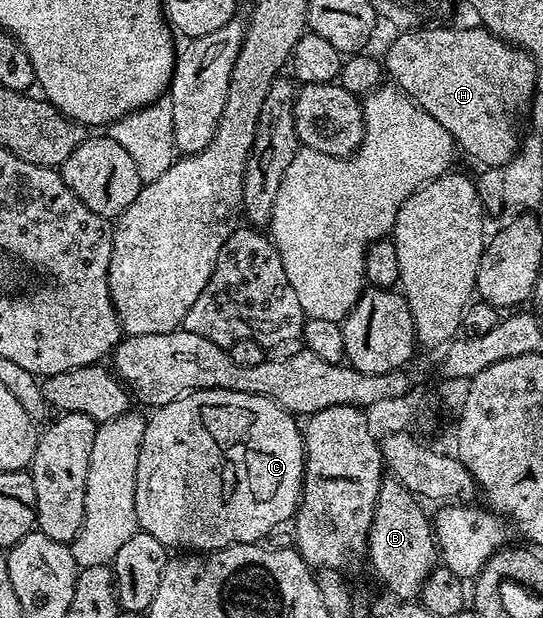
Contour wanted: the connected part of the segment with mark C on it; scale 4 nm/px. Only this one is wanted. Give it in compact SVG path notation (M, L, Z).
M228 389L191 391L189 395L182 395L176 401L157 408L147 418L144 437L140 441L140 461L136 461L138 526L141 530L152 533L152 537L156 537L156 541L160 541L166 548L182 547L178 549L185 549L190 553L219 551L222 547L231 547L233 543L257 543L265 540L265 535L273 527L278 527L281 523L289 524L293 520L298 509L298 500L302 498L302 474L305 468L306 447L302 444L299 420L279 403L274 403L268 397L252 393L232 393Z

